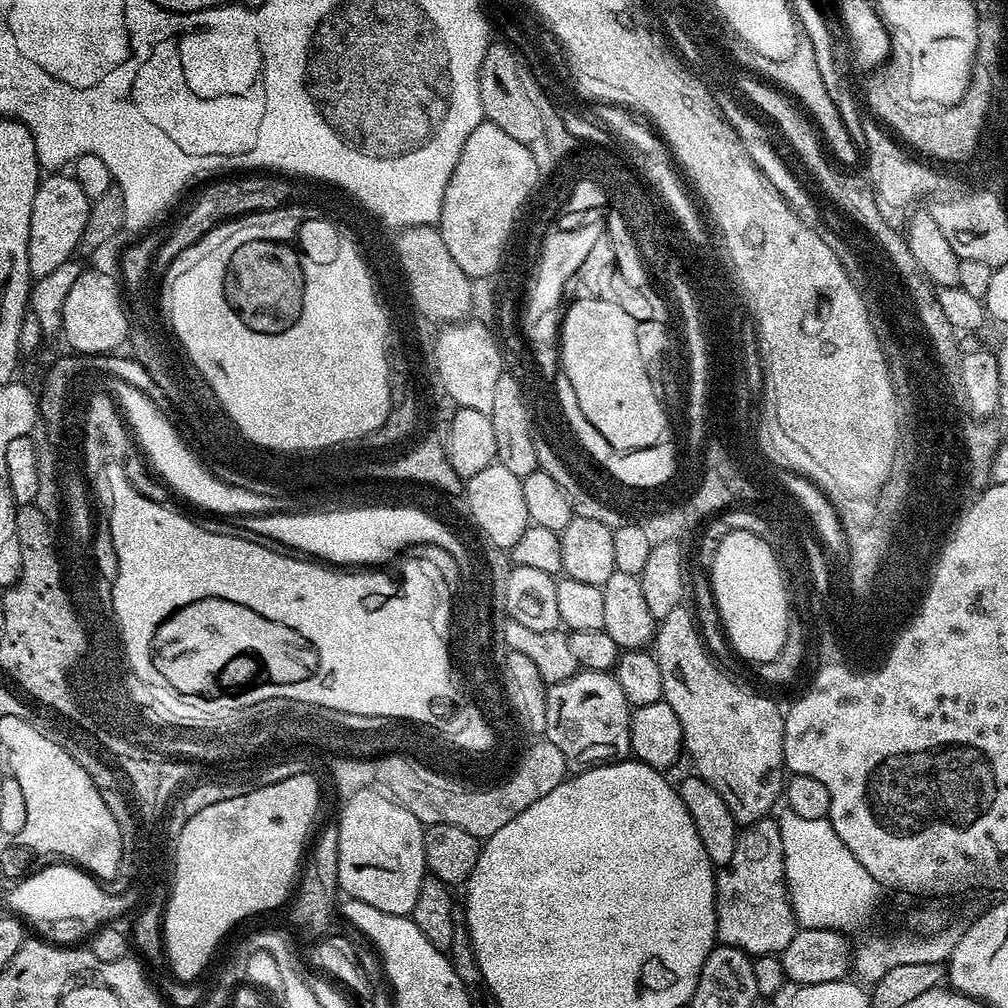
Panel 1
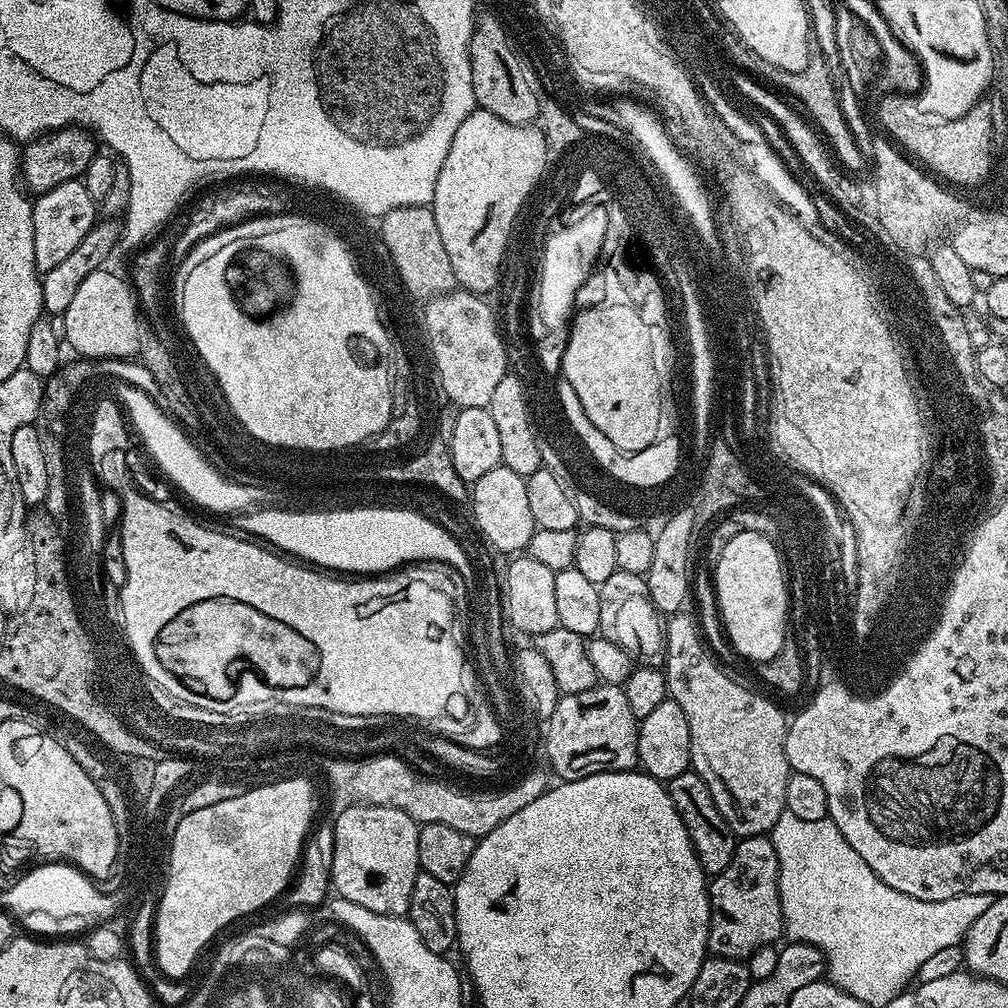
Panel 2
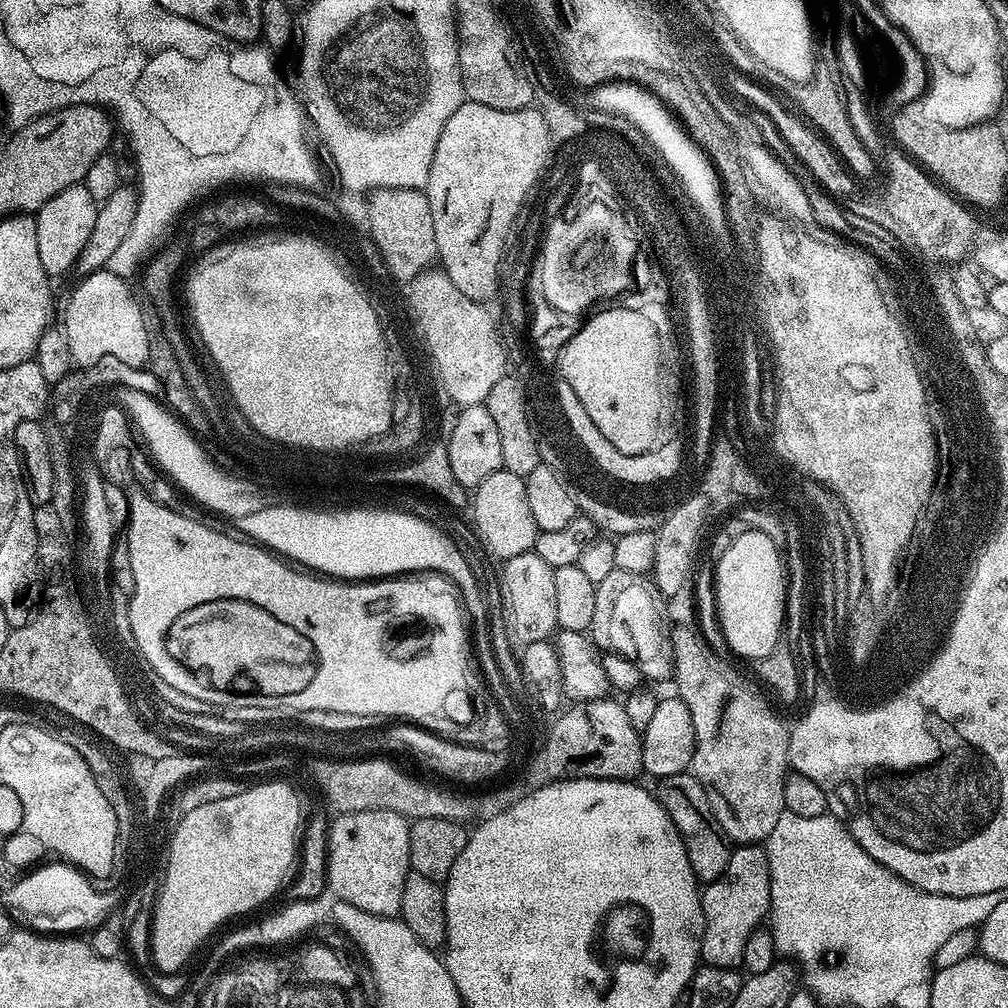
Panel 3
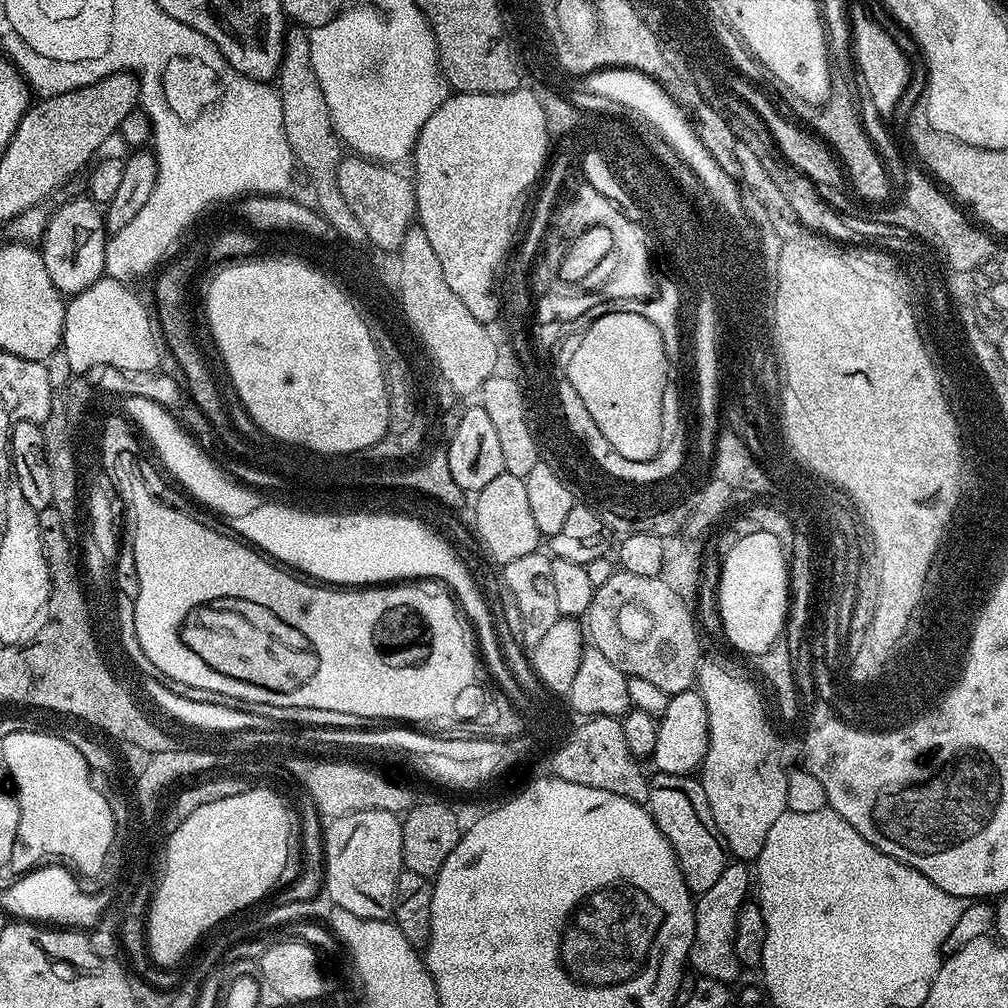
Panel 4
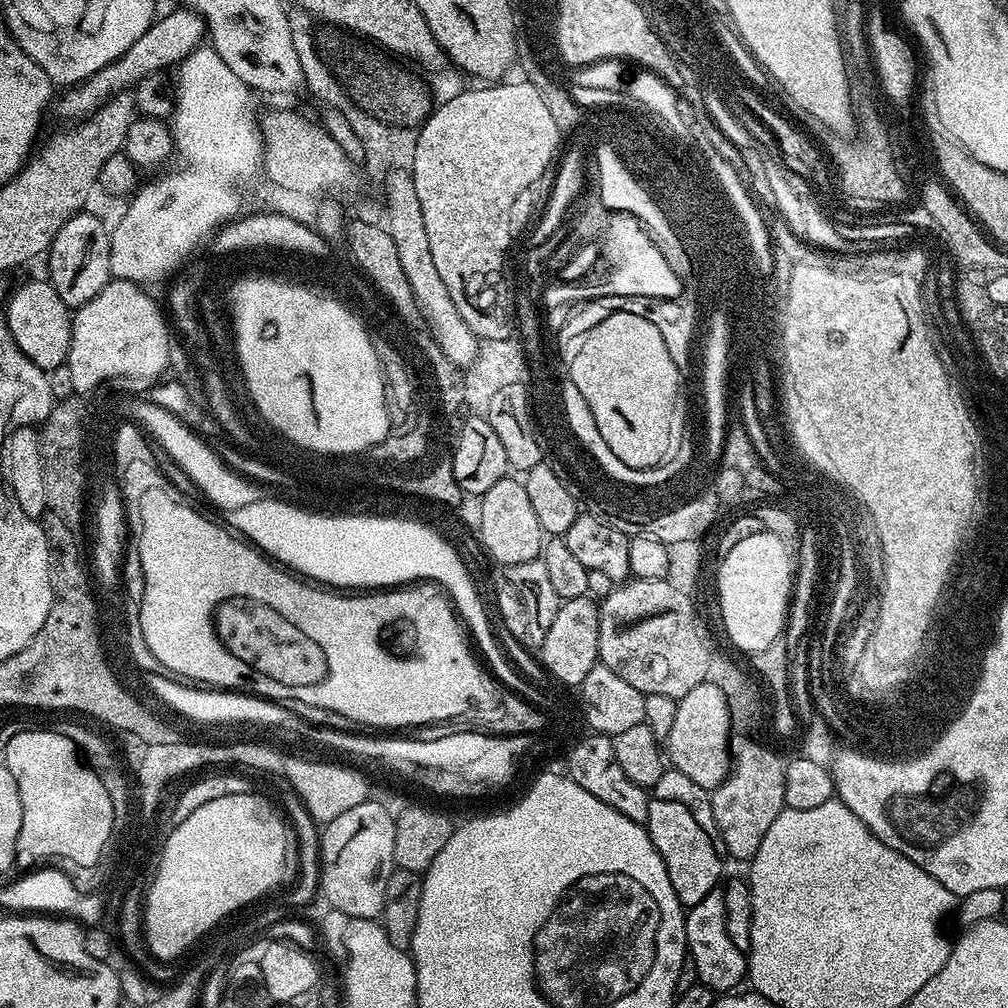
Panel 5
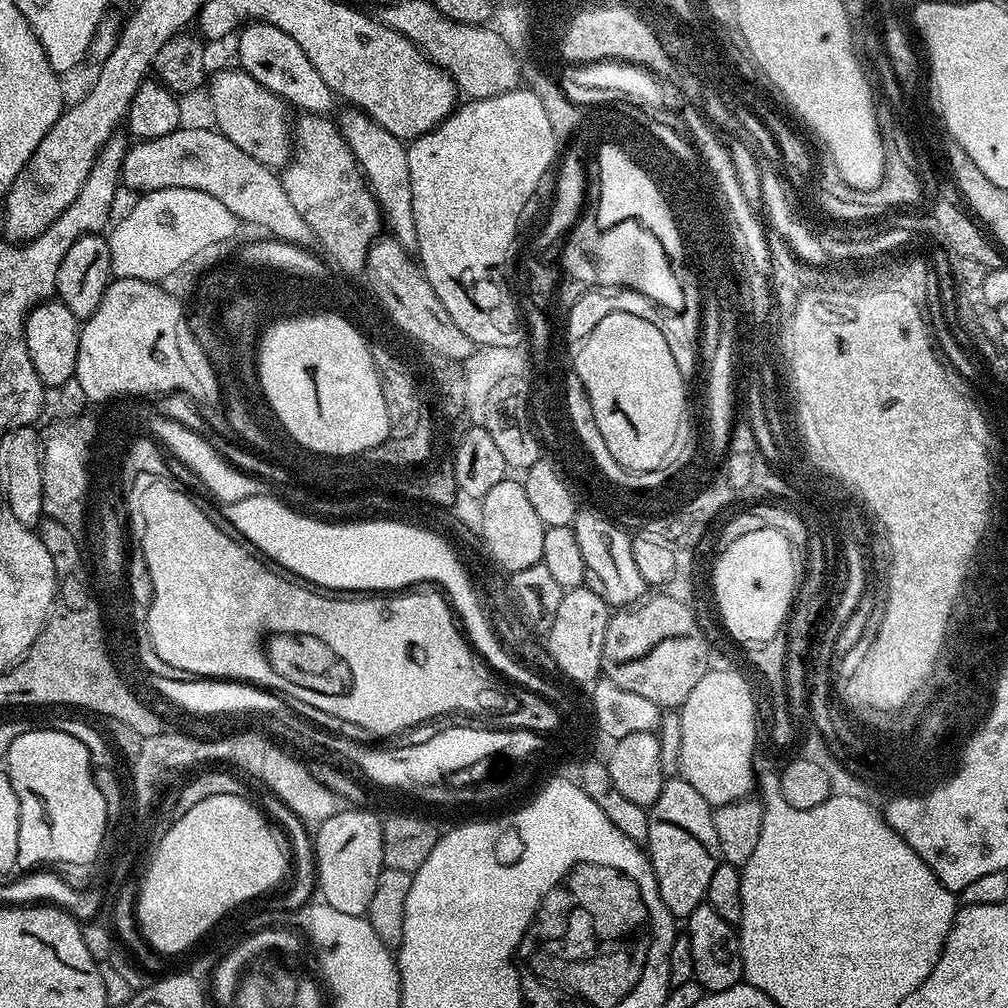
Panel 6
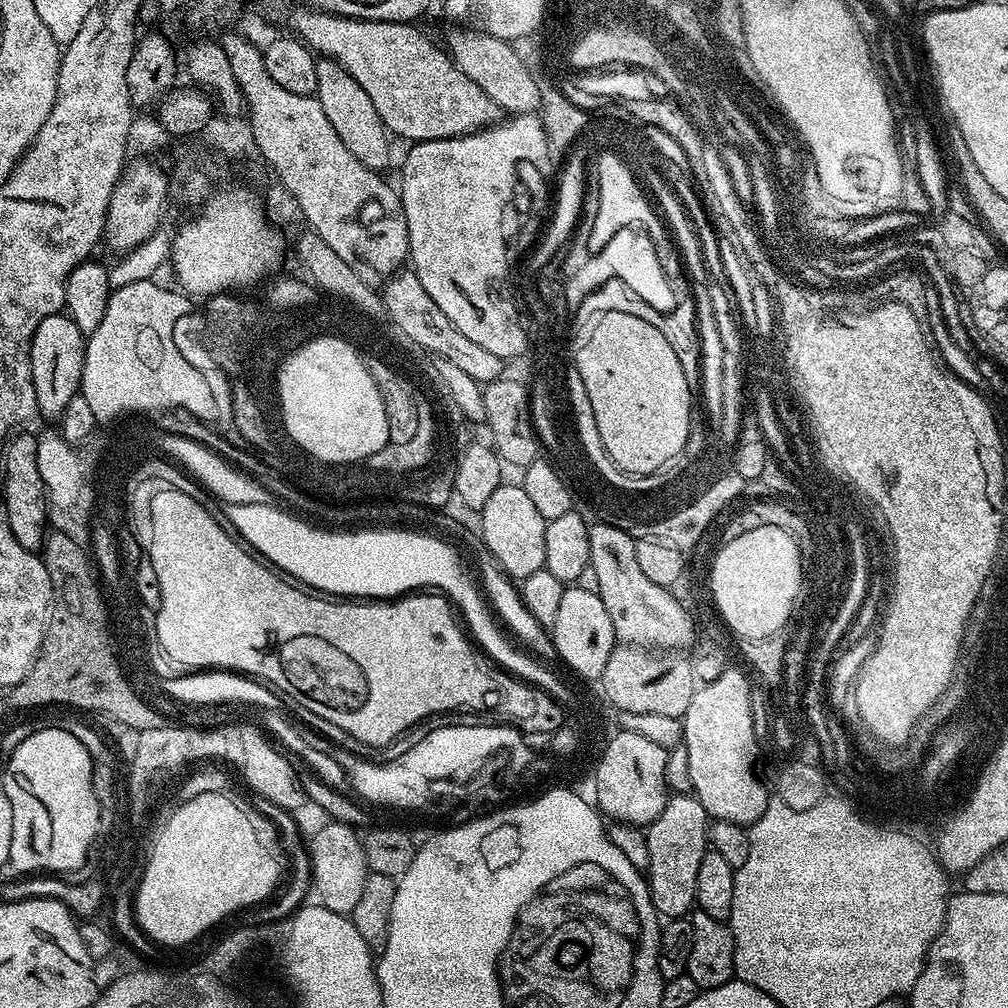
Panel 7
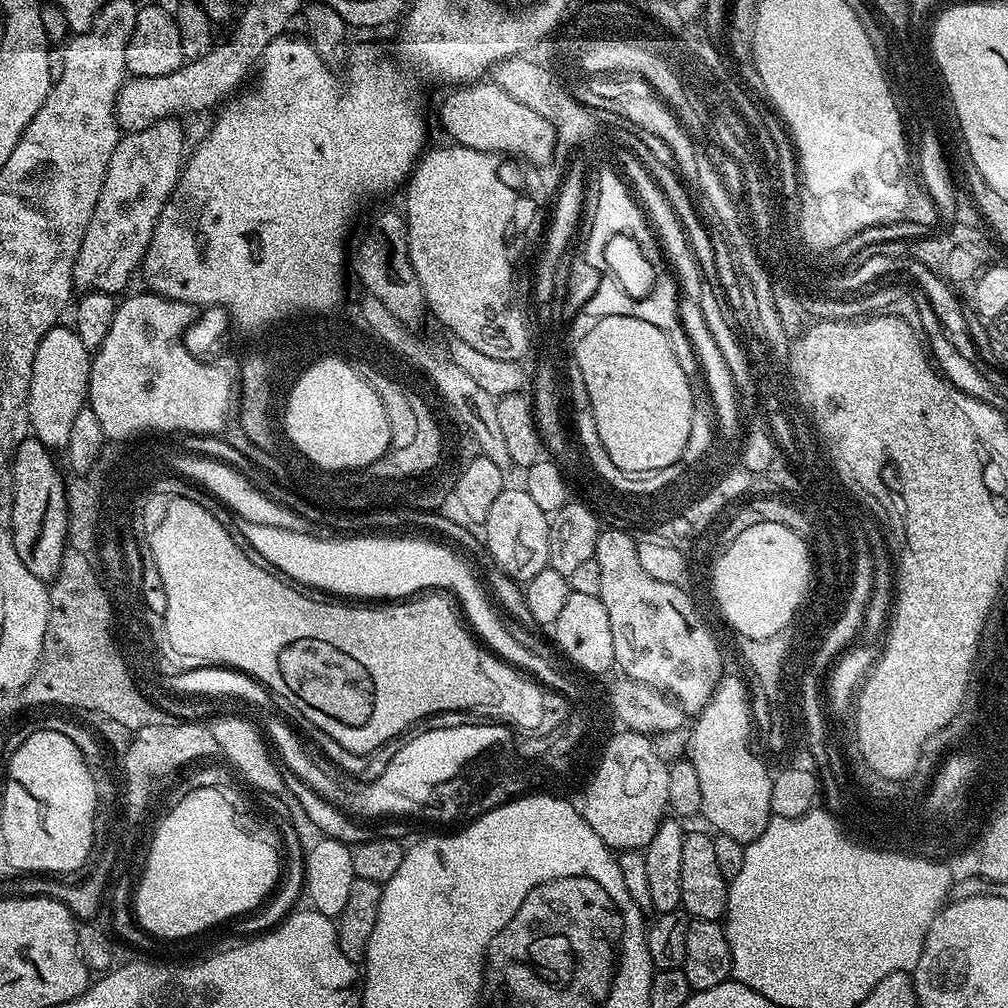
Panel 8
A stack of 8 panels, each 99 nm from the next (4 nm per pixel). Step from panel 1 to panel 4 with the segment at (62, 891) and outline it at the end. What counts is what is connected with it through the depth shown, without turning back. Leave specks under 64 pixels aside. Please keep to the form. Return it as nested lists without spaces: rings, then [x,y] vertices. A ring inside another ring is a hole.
[[[49,866],[36,868],[40,876],[34,876],[30,870],[24,874],[28,877],[13,879],[12,892],[8,892],[8,913],[12,918],[19,918],[24,922],[47,922],[52,926],[71,926],[76,930],[91,930],[97,927],[96,913],[99,911],[101,899],[99,897],[84,896],[77,892],[77,885],[64,872],[53,871]]]

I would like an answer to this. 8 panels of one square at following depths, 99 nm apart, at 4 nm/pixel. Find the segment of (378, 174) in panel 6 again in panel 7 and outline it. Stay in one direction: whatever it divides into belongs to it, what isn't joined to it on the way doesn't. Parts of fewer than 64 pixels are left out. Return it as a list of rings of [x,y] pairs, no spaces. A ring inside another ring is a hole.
[[[320,58],[316,60],[316,100],[322,102],[322,110],[326,118],[330,118],[330,126],[342,142],[346,142],[346,150],[362,162],[362,166],[384,170],[392,160],[392,144],[390,133],[384,127],[382,118],[378,118],[378,110],[374,110],[374,102],[370,102],[370,94],[350,78],[348,71],[338,60]]]

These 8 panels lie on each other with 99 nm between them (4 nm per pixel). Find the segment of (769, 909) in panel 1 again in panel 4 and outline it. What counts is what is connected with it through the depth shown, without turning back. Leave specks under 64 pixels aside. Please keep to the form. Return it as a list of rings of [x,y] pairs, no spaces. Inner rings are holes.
[[[729,862],[726,870],[722,870],[721,876],[718,877],[718,882],[714,882],[710,890],[699,893],[694,904],[696,925],[690,957],[691,971],[696,971],[697,977],[714,978],[718,982],[731,985],[732,980],[742,975],[742,969],[734,950],[734,942],[740,908],[749,899],[748,880],[750,884],[750,868],[747,863]]]

